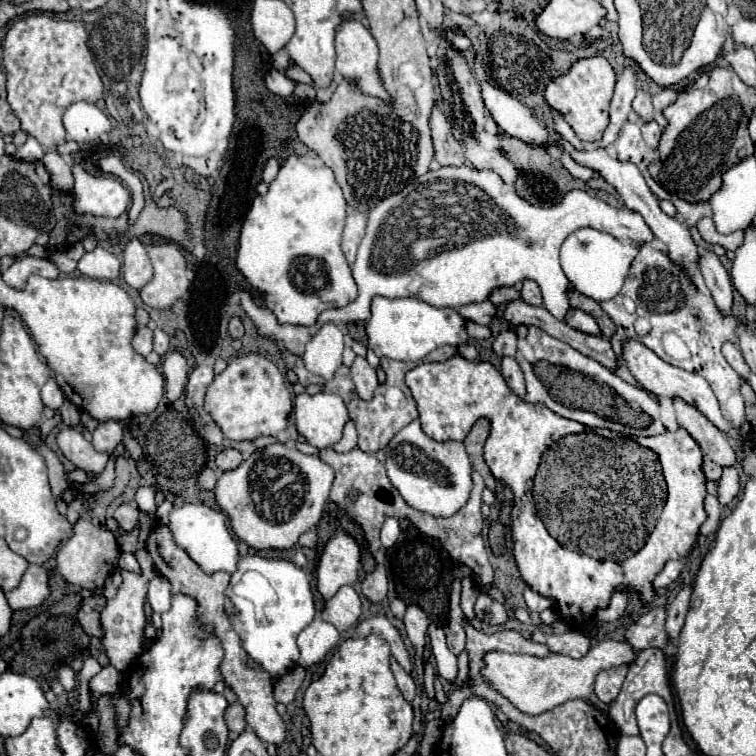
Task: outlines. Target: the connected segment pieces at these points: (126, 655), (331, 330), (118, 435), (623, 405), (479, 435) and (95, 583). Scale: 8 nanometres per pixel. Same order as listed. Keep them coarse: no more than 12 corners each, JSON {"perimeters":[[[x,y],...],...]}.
{"perimeters":[[[147,551],[141,575],[123,583],[101,611],[109,663],[125,671],[145,641],[147,583],[157,575]],[[325,323],[311,335],[303,363],[329,381],[341,367],[343,331]],[[117,421],[99,423],[93,431],[93,447],[111,453],[121,443]],[[533,363],[533,371],[561,405],[591,411],[631,429],[651,417],[631,411],[607,383],[579,371]],[[479,419],[465,447],[475,471],[479,471],[489,489],[497,481],[483,459],[483,445],[489,435],[489,419]],[[79,517],[57,553],[59,573],[101,589],[119,559],[117,539]]]}

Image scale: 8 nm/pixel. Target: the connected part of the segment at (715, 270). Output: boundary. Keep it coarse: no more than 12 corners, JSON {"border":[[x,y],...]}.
{"border":[[707,253],[699,269],[725,317],[733,307],[733,283],[719,257]]}

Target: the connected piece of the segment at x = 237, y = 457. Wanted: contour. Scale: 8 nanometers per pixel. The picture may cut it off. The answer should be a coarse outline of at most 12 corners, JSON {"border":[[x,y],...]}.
{"border":[[223,449],[217,455],[217,467],[235,469],[243,457],[237,449]]}

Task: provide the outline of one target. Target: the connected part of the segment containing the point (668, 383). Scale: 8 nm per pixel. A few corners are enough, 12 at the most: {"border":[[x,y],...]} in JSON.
{"border":[[637,341],[625,343],[633,377],[659,397],[699,407],[719,431],[739,429],[721,415],[709,383],[659,359]]}

